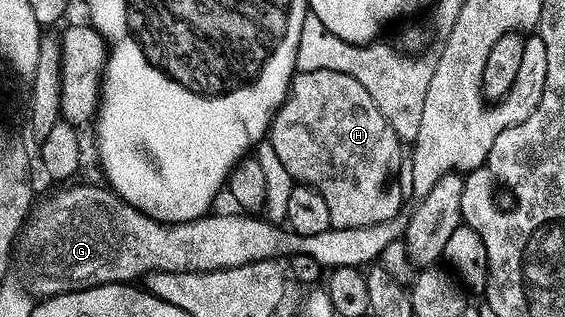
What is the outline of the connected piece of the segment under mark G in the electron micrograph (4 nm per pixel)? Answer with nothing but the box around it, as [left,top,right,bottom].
[27,184,407,297]

